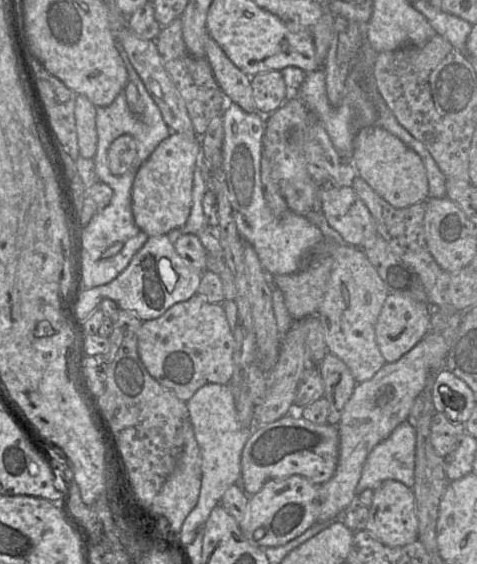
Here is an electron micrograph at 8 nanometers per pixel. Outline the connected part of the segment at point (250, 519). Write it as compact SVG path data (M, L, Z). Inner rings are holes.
M300 475L271 479L260 491L250 496L244 520L238 524L253 545L260 548L282 546L318 522L319 506L319 485L312 484Z

